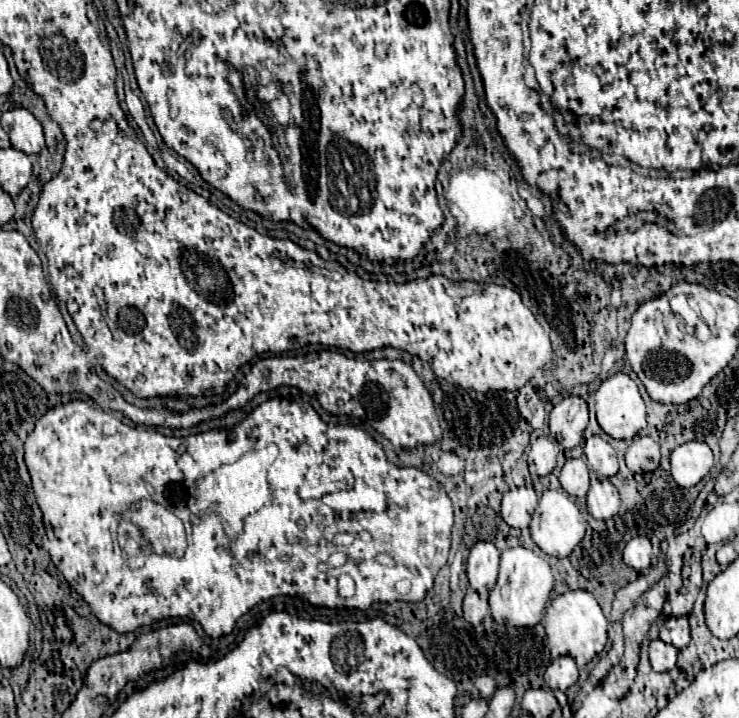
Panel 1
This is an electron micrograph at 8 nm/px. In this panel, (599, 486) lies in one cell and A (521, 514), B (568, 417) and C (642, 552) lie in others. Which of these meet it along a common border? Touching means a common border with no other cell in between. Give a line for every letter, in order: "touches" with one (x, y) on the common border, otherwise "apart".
A: apart
B: apart
C: apart

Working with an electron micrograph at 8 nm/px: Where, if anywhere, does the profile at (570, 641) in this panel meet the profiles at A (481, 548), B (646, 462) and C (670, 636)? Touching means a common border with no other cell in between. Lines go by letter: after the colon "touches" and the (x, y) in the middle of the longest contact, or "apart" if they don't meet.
A: apart
B: apart
C: apart

